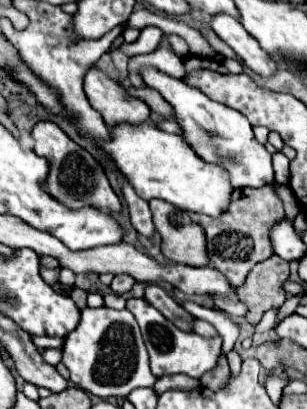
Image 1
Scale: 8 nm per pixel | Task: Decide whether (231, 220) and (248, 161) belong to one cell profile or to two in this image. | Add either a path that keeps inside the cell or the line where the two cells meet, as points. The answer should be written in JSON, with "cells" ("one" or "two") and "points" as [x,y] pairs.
{"cells":"two","points":[[233,188],[260,188],[264,185],[274,184]]}

